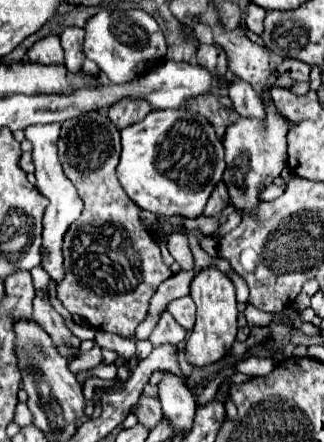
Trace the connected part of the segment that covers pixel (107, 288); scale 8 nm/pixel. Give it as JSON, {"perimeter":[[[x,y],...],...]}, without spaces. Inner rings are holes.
{"perimeter":[[[100,111],[66,119],[58,141],[58,157],[66,177],[84,201],[80,219],[64,235],[66,277],[56,287],[58,299],[72,315],[80,315],[92,327],[132,337],[148,311],[150,297],[172,271],[162,263],[160,245],[140,219],[142,209],[118,185],[114,171],[120,159],[120,129]]]}

